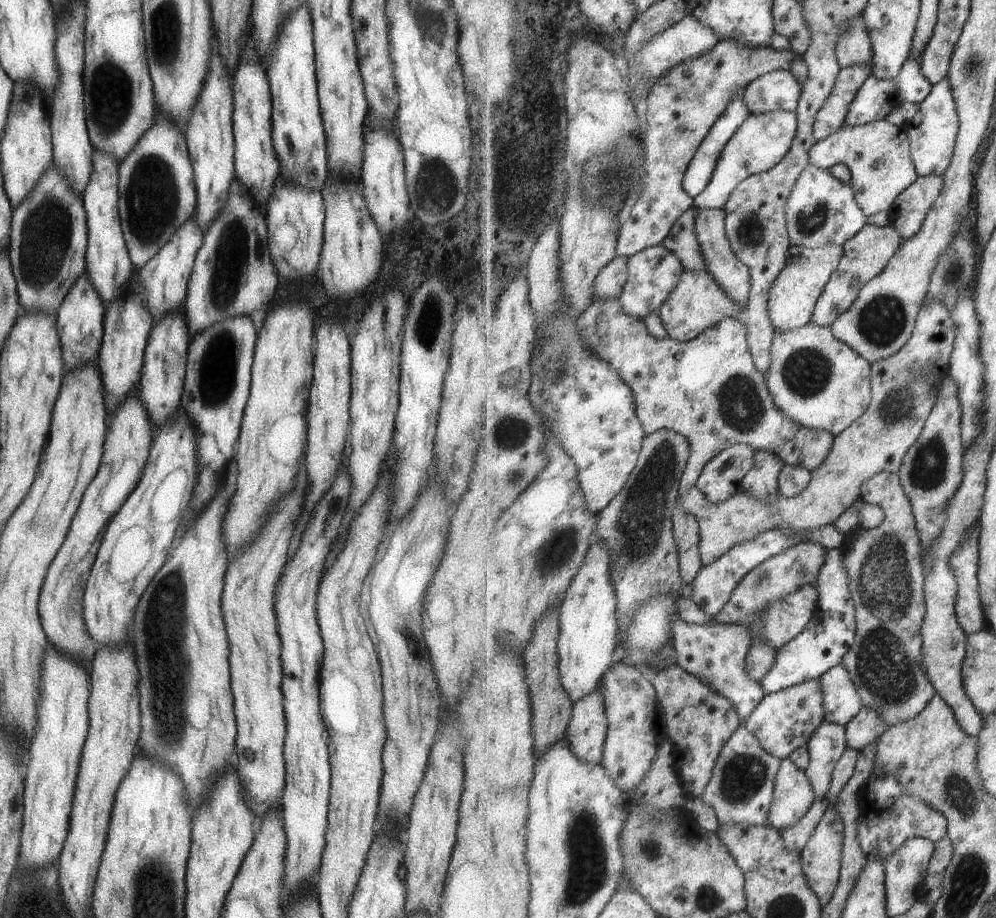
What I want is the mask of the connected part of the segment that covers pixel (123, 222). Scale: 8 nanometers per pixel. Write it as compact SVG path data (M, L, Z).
M153 104L153 124L141 134L135 148L121 160L117 171L117 209L120 228L131 265L139 270L147 260L153 258L155 252L159 252L161 244L165 244L171 238L171 234L189 218L189 214L194 213L196 190L184 130L171 118L167 118L157 104Z

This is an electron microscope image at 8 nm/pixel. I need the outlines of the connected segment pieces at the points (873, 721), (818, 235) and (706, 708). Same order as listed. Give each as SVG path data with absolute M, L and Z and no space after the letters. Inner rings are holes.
M863 706L861 713L846 727L849 747L863 751L869 744L876 744L887 728L883 716Z
M807 166L801 178L797 180L793 194L787 204L787 225L792 246L823 247L829 244L844 246L868 225L867 214L859 207L853 184L837 180L830 170L821 170L817 166Z
M680 665L665 668L662 672L650 675L653 686L657 690L661 707L664 711L666 720L666 736L672 743L674 756L676 759L676 769L678 770L682 781L683 788L689 798L702 797L703 792L709 785L713 777L713 770L720 758L725 744L729 738L734 736L735 732L743 725L739 717L737 706L729 698L722 696L716 690L713 690L708 683L701 680L692 673L687 673L685 668Z

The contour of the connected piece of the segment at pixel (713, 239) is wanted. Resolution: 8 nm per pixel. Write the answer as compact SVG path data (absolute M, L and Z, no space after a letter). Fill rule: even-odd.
M724 209L701 210L697 214L697 238L701 242L701 252L705 258L705 264L709 268L709 273L717 280L717 283L737 304L743 308L749 304L750 294L752 292L752 273L748 266L741 262L733 246L729 242L726 232L727 212Z

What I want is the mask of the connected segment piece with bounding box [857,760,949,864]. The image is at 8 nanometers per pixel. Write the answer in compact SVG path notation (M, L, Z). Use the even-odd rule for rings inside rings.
M875 760L875 768L871 772L871 776L859 792L860 800L860 816L859 822L857 822L857 840L861 844L861 850L863 850L865 856L869 860L875 860L879 864L885 864L889 860L889 856L893 856L907 840L911 838L925 838L931 840L937 844L948 837L948 821L937 808L925 804L921 798L915 798L907 788L905 784L901 786L901 782L891 776L889 772L885 772L883 768L877 766L877 760Z

